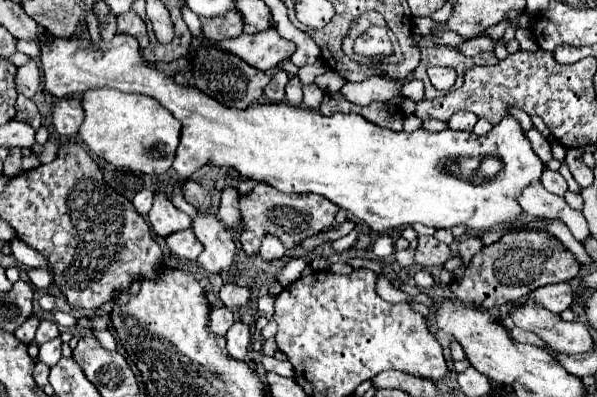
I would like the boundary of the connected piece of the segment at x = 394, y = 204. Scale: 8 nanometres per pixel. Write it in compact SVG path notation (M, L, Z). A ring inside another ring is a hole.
M115 34L113 40L101 40L101 42L93 42L91 38L87 36L73 36L73 38L59 38L59 36L53 36L49 44L39 44L41 48L41 70L43 70L43 80L45 80L45 90L49 94L53 94L55 98L67 98L71 94L81 94L89 88L95 88L95 86L109 86L109 88L117 88L117 90L123 90L123 92L137 92L137 94L145 94L145 96L151 96L155 98L157 102L161 102L165 108L169 108L169 112L181 122L181 138L179 138L179 146L177 146L177 152L175 152L175 160L173 160L173 168L177 170L179 174L179 184L183 184L193 172L197 172L201 166L205 164L213 164L213 166L227 166L227 168L233 168L239 176L243 178L249 178L249 180L255 180L255 182L265 182L285 194L319 194L319 196L325 196L327 200L331 200L335 206L351 212L349 216L353 218L359 218L363 220L365 224L371 226L373 232L381 234L381 232L387 232L387 230L393 230L393 228L401 228L401 226L411 226L411 224L425 224L425 226L433 226L433 228L451 228L455 224L467 224L469 228L475 228L479 232L487 232L487 230L497 230L497 228L503 228L507 226L507 222L515 224L519 222L519 218L523 216L523 210L521 206L515 202L515 198L521 194L521 190L533 182L533 180L539 180L541 174L543 174L543 162L533 154L531 146L529 146L529 140L525 138L519 122L513 118L513 116L505 116L501 124L495 124L485 136L476 136L473 132L466 131L454 131L454 130L443 130L443 132L425 132L425 130L415 130L415 132L391 132L391 130L385 130L385 128L379 128L371 122L367 122L363 116L359 114L331 114L331 116L323 116L321 112L317 110L309 110L309 108L299 108L299 106L291 106L287 102L279 102L279 104L253 104L251 108L245 108L245 110L233 110L233 108L227 108L227 106L221 106L217 100L209 98L207 94L201 94L201 90L193 88L193 86L179 86L175 84L175 80L171 76L165 76L161 70L157 70L155 66L151 66L149 62L143 60L141 56L141 50L139 50L139 42L129 36L129 34ZM471 156L477 156L477 158L483 158L483 156L497 156L501 158L503 162L503 168L499 170L499 174L495 178L491 178L487 184L471 184L471 182L463 182L463 180L451 180L453 174L447 174L445 172L445 164L447 162L455 162L457 158L471 158Z

